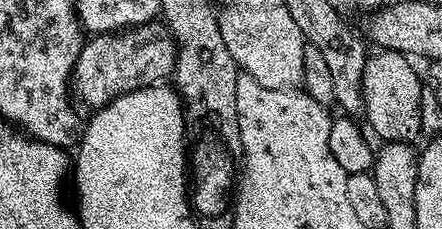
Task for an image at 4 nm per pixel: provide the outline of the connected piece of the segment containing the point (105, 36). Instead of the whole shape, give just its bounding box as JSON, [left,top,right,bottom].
[71,19,177,111]

